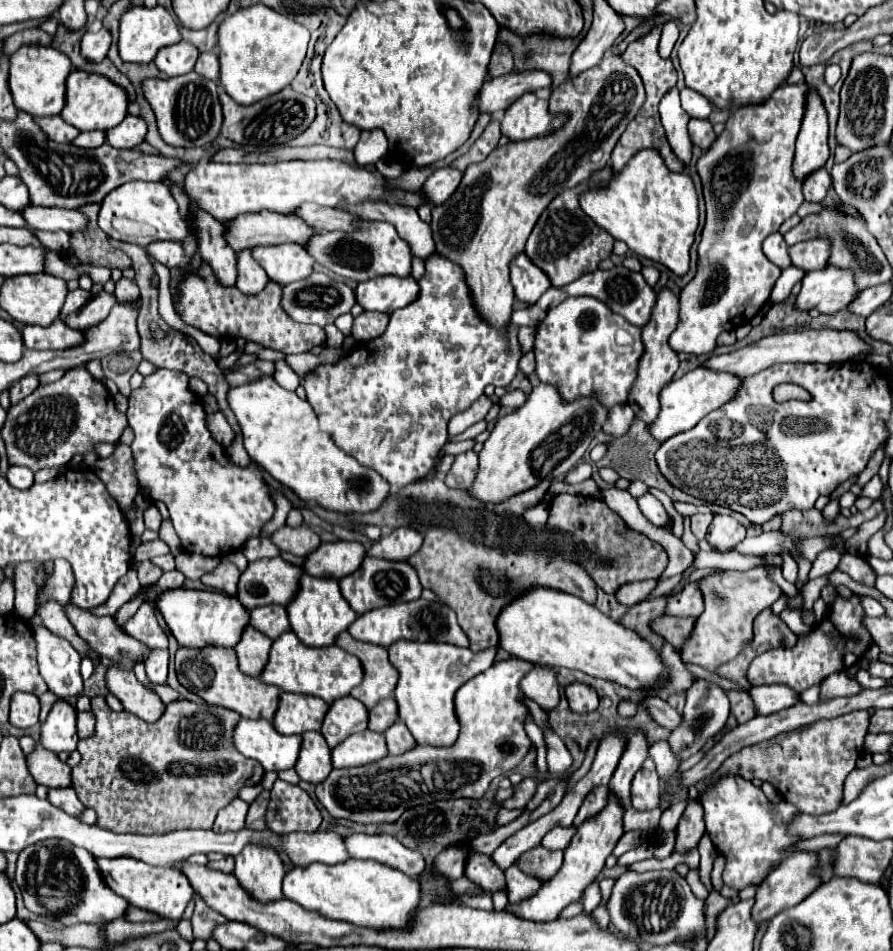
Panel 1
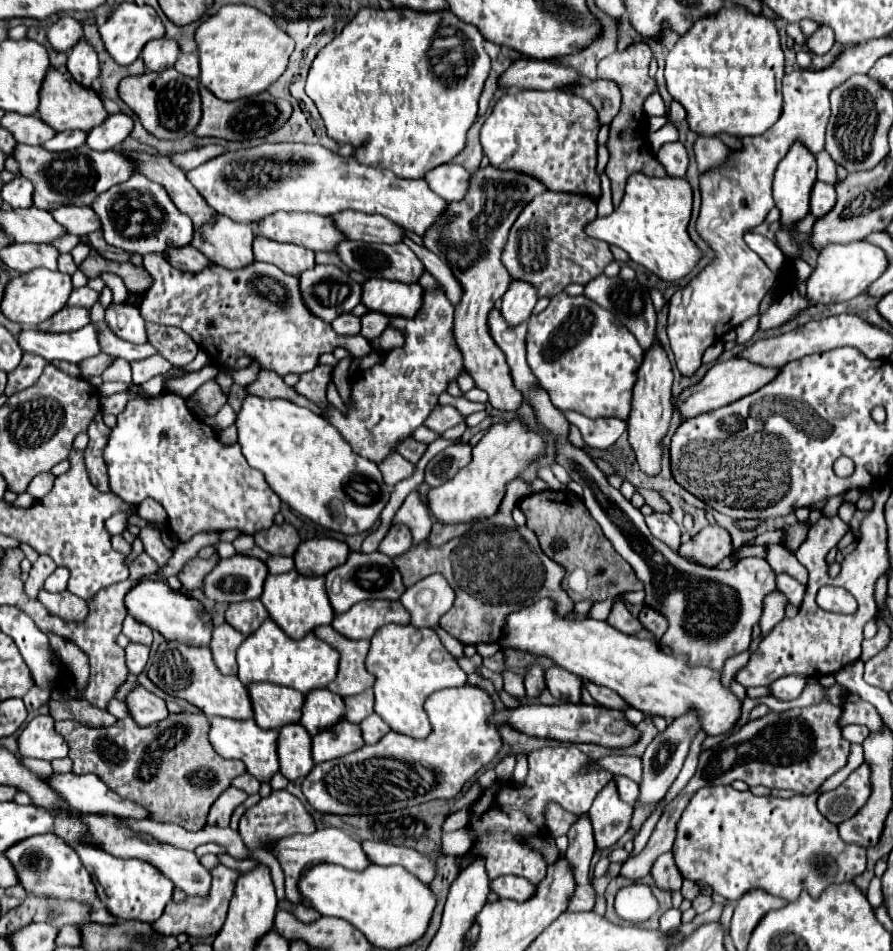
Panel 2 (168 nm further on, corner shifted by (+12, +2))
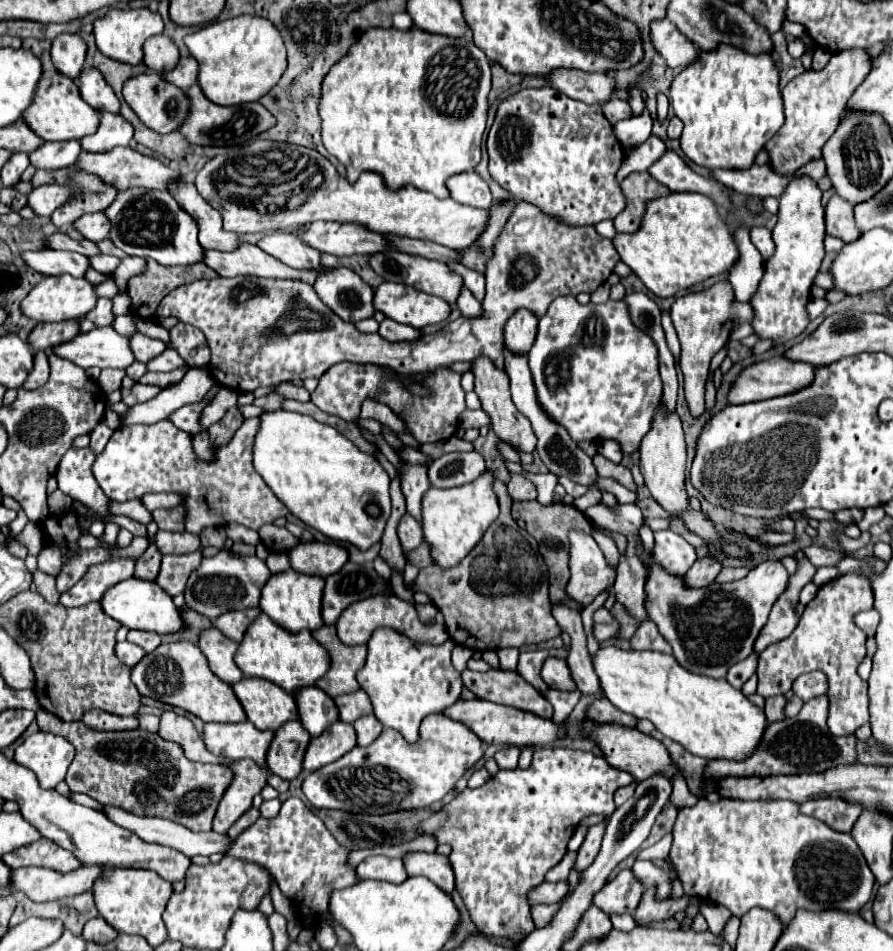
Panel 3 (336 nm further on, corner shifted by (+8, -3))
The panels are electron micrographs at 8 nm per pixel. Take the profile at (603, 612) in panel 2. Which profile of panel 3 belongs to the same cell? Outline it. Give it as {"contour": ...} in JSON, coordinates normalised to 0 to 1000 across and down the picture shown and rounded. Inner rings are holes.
{"contour":[[[628,680],[625,682],[608,682],[583,687],[581,699],[579,699],[579,708],[586,710],[604,729],[610,731],[615,722],[613,722],[613,718],[610,718],[608,712],[606,712],[606,701],[608,701],[608,697],[610,697],[615,691],[625,691],[633,694],[637,683],[637,681]]]}

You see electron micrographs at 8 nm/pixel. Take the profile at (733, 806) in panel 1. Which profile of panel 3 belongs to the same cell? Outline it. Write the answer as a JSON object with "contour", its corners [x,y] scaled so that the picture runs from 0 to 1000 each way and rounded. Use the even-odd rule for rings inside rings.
{"contour":[[[783,838],[776,849],[760,853],[754,868],[754,889],[749,903],[765,928],[767,941],[785,943],[812,952],[821,962],[830,964],[843,954],[866,958],[881,973],[895,954],[906,958],[940,956],[962,958],[975,943],[980,922],[951,876],[940,876],[913,859],[895,853],[895,844],[886,842],[830,842],[805,840],[796,844]]]}

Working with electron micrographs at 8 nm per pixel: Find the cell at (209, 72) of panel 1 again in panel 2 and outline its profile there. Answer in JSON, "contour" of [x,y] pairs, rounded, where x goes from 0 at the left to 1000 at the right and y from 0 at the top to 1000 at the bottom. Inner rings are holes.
{"contour":[[[203,57],[194,69],[198,76],[212,82],[223,82],[223,61],[221,57]]]}

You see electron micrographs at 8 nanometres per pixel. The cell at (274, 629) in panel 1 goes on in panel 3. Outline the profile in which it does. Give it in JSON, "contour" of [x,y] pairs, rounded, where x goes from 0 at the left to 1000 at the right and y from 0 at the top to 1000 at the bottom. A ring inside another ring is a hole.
{"contour":[[[283,638],[283,640],[277,640],[277,642],[254,642],[247,649],[243,649],[239,653],[239,657],[245,664],[250,664],[256,672],[268,676],[274,668],[277,659],[290,649],[290,645],[292,645],[292,638]]]}

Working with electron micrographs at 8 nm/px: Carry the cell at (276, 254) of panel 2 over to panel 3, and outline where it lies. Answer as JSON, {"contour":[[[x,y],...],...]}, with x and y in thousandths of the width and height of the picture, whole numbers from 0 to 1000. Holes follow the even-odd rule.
{"contour":[[[310,243],[295,249],[288,260],[292,260],[295,264],[299,264],[299,268],[312,272],[315,277],[328,283],[351,285],[353,281],[359,281],[359,266],[351,260],[344,260],[335,249],[321,243]]]}

